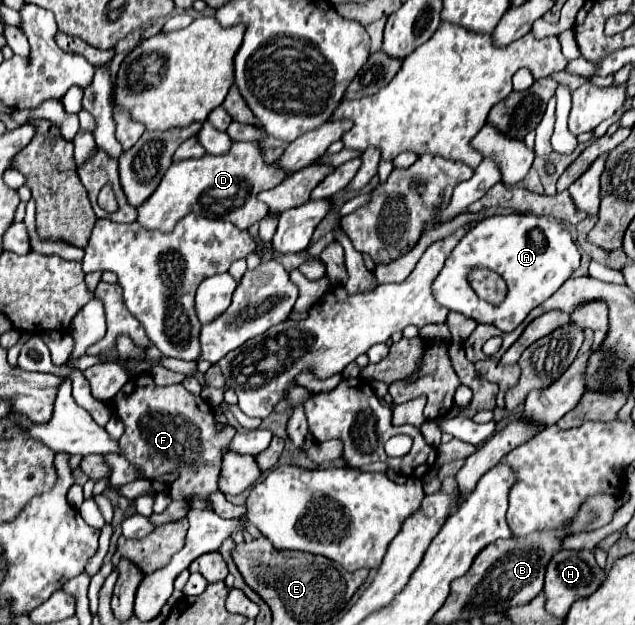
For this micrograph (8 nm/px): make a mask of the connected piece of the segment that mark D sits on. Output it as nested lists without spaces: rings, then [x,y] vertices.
[[[235,142],[229,154],[225,156],[203,156],[173,162],[173,166],[161,178],[155,194],[137,206],[137,222],[147,230],[171,232],[179,218],[189,212],[197,212],[199,216],[207,216],[211,220],[227,220],[237,228],[245,230],[251,224],[263,220],[267,216],[267,206],[257,200],[261,190],[269,190],[277,186],[287,174],[283,174],[277,166],[265,164],[259,152],[259,146],[253,142]]]

